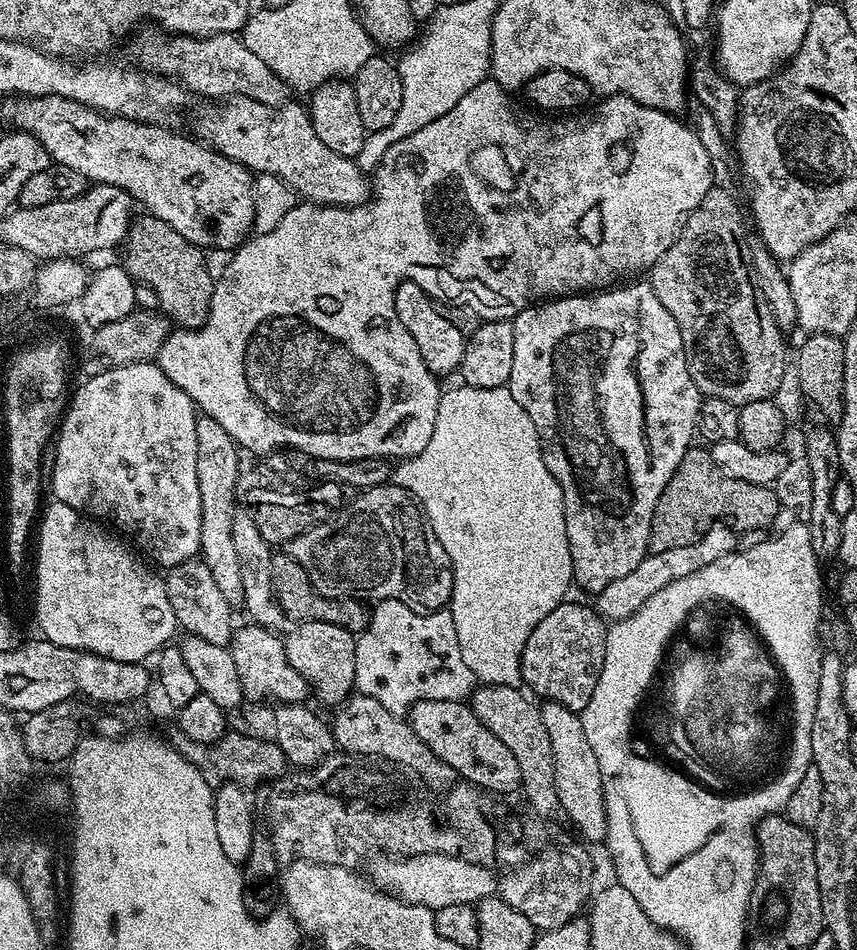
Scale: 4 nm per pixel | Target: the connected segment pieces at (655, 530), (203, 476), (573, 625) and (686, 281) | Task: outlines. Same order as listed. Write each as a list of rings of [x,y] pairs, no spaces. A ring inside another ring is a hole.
[[[699,446],[689,448],[682,458],[682,462],[670,478],[666,490],[662,490],[662,498],[658,498],[658,506],[654,510],[654,522],[650,526],[649,553],[662,550],[674,550],[674,546],[690,546],[706,530],[710,530],[721,522],[734,522],[737,529],[743,528],[768,528],[776,520],[776,515],[781,515],[782,509],[778,502],[775,487],[766,484],[751,484],[735,480],[716,471],[716,464],[711,455],[704,452]]]
[[[200,414],[196,417],[198,434],[198,490],[202,498],[202,538],[200,556],[210,570],[218,590],[226,594],[228,601],[236,606],[243,601],[242,566],[238,562],[238,550],[234,547],[232,517],[237,507],[236,483],[242,471],[241,449],[234,438],[226,434],[214,418]]]
[[[565,602],[550,610],[550,614],[534,626],[522,650],[522,661],[527,662],[526,680],[532,683],[531,691],[537,697],[556,700],[580,713],[586,702],[590,702],[590,694],[594,694],[598,674],[602,674],[607,633],[606,621],[595,607]]]
[[[713,186],[706,198],[702,198],[702,202],[698,202],[698,206],[694,206],[694,210],[684,217],[670,250],[666,250],[666,254],[662,254],[662,258],[652,265],[650,283],[658,302],[662,302],[662,306],[670,310],[674,322],[678,322],[688,369],[700,393],[726,398],[726,402],[741,406],[758,399],[771,400],[776,396],[775,392],[784,380],[784,367],[790,364],[790,352],[788,356],[784,349],[783,331],[764,332],[760,312],[756,309],[758,292],[742,244],[740,248],[740,204],[728,191],[727,187]]]

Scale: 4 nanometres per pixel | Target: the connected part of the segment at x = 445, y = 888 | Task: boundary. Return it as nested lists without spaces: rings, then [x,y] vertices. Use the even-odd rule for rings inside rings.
[[[380,854],[373,860],[376,861],[372,864],[371,883],[380,891],[405,900],[407,904],[426,906],[433,910],[463,903],[475,906],[482,898],[490,898],[498,892],[497,873],[492,873],[488,864],[471,864],[460,856],[418,854],[397,858],[392,854]]]

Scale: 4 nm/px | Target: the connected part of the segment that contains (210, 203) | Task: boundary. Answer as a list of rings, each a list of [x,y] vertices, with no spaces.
[[[18,96],[9,99],[5,104],[8,105],[5,106],[4,112],[8,115],[9,122],[12,123],[11,127],[34,134],[34,138],[38,138],[38,142],[42,142],[42,146],[46,146],[46,154],[50,154],[53,162],[62,166],[70,166],[92,184],[109,184],[126,190],[126,194],[130,194],[137,205],[145,204],[148,207],[145,209],[151,215],[158,217],[162,222],[166,222],[174,230],[178,230],[178,234],[182,234],[182,238],[186,238],[190,243],[203,246],[205,249],[228,248],[227,250],[232,250],[253,231],[256,219],[256,195],[252,189],[254,183],[253,173],[249,172],[248,167],[241,164],[240,161],[232,160],[229,156],[223,156],[215,148],[201,142],[199,139],[193,138],[191,135],[189,135],[190,137],[179,136],[178,133],[171,132],[171,127],[168,126],[141,124],[139,120],[128,120],[125,116],[110,116],[106,112],[95,112],[94,109],[87,108],[85,104],[79,104],[61,96]]]

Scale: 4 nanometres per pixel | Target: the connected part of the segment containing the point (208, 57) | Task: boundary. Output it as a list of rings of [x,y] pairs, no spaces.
[[[144,26],[136,37],[133,35],[132,56],[141,69],[154,72],[157,75],[167,76],[179,82],[189,93],[204,96],[200,98],[227,98],[229,96],[245,96],[254,102],[262,102],[271,108],[278,108],[281,104],[287,104],[290,100],[290,89],[274,70],[270,70],[266,63],[258,58],[257,54],[248,50],[243,39],[239,35],[223,32],[213,36],[177,36],[169,34],[156,26]]]

